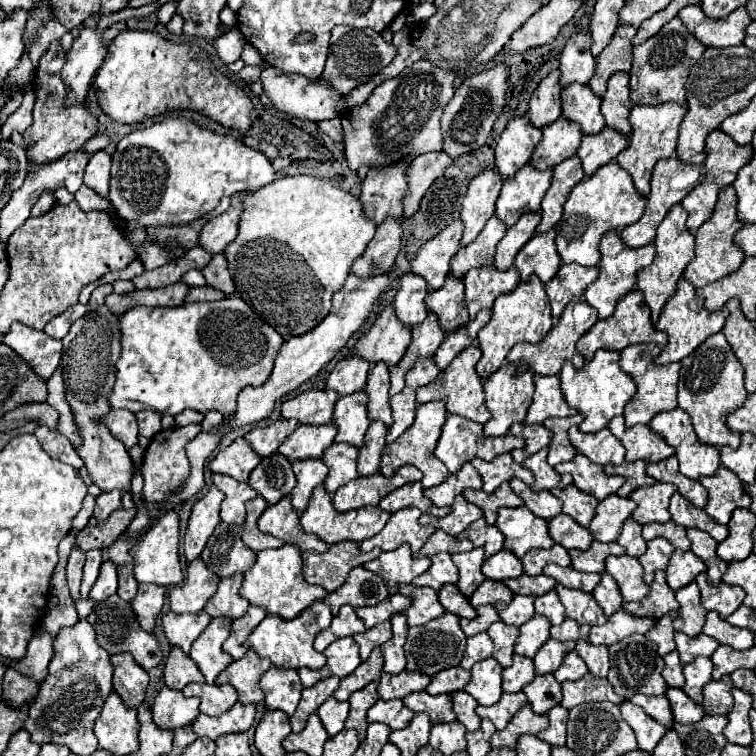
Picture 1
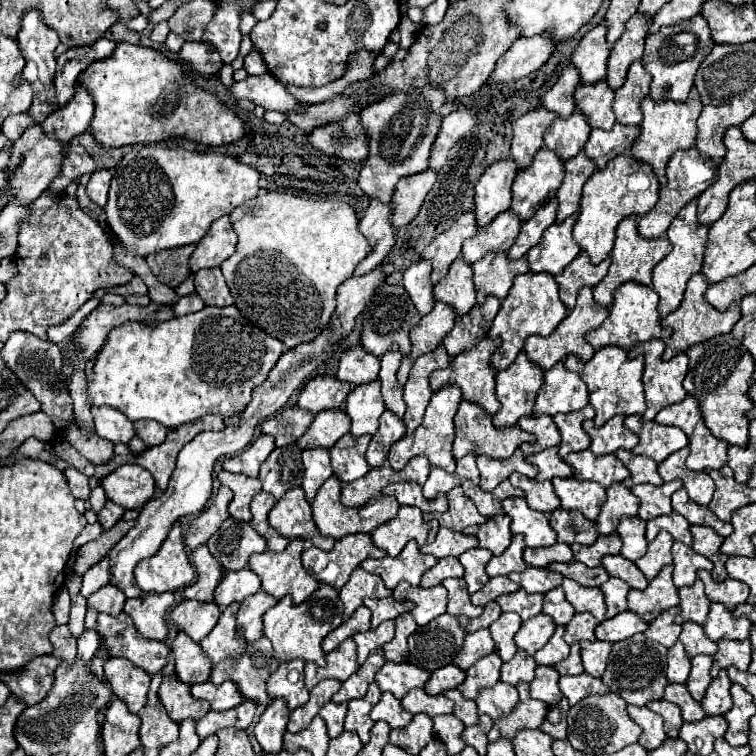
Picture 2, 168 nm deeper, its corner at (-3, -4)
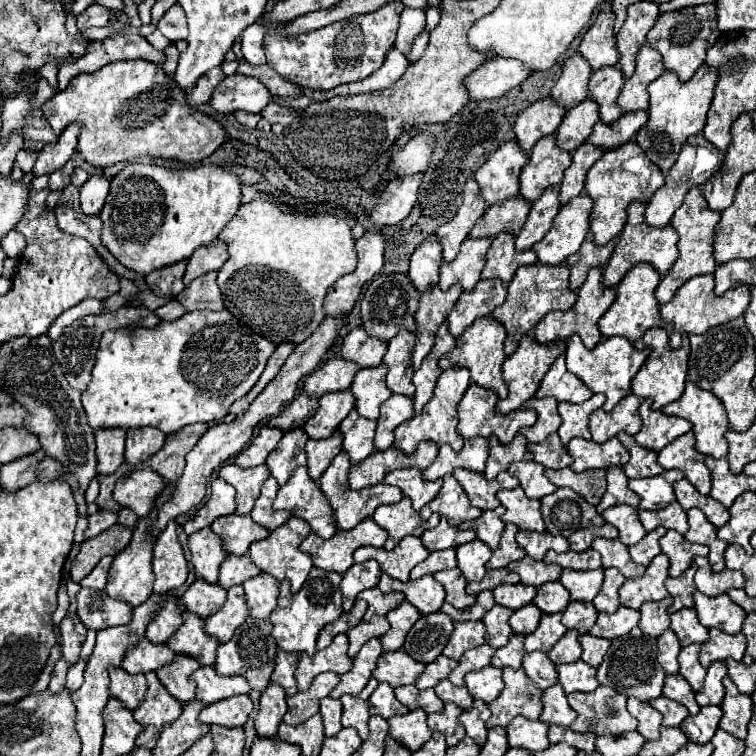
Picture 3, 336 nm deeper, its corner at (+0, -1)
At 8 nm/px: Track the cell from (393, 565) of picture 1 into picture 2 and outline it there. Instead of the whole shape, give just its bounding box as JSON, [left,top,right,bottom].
[360,542,436,588]

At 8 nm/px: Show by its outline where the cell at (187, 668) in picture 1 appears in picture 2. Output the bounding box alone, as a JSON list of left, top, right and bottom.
[172,634,210,686]

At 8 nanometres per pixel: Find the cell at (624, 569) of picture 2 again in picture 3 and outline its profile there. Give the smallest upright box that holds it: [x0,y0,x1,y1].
[593,537,643,579]

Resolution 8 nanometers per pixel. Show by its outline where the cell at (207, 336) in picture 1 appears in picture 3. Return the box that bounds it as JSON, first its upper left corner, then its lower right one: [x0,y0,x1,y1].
[81,311,275,435]

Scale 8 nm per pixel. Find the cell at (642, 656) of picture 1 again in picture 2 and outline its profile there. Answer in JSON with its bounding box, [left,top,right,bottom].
[602,634,668,706]

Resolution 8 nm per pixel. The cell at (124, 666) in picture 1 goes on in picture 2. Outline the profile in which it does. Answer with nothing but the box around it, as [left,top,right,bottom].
[104,658,150,714]

